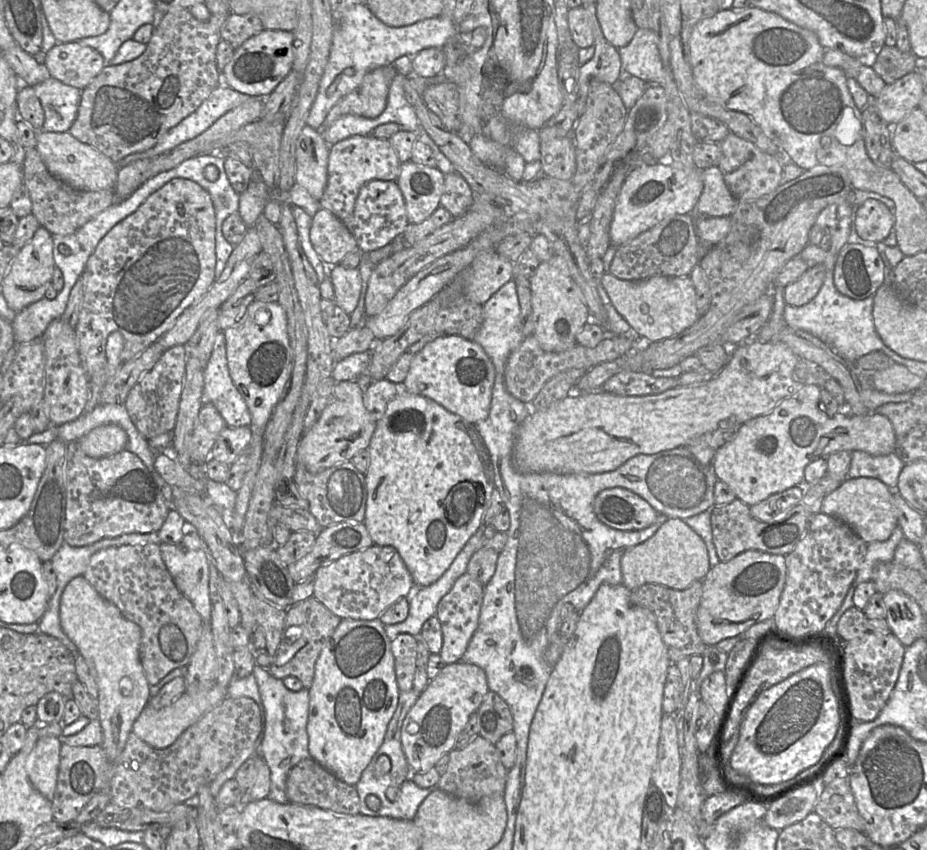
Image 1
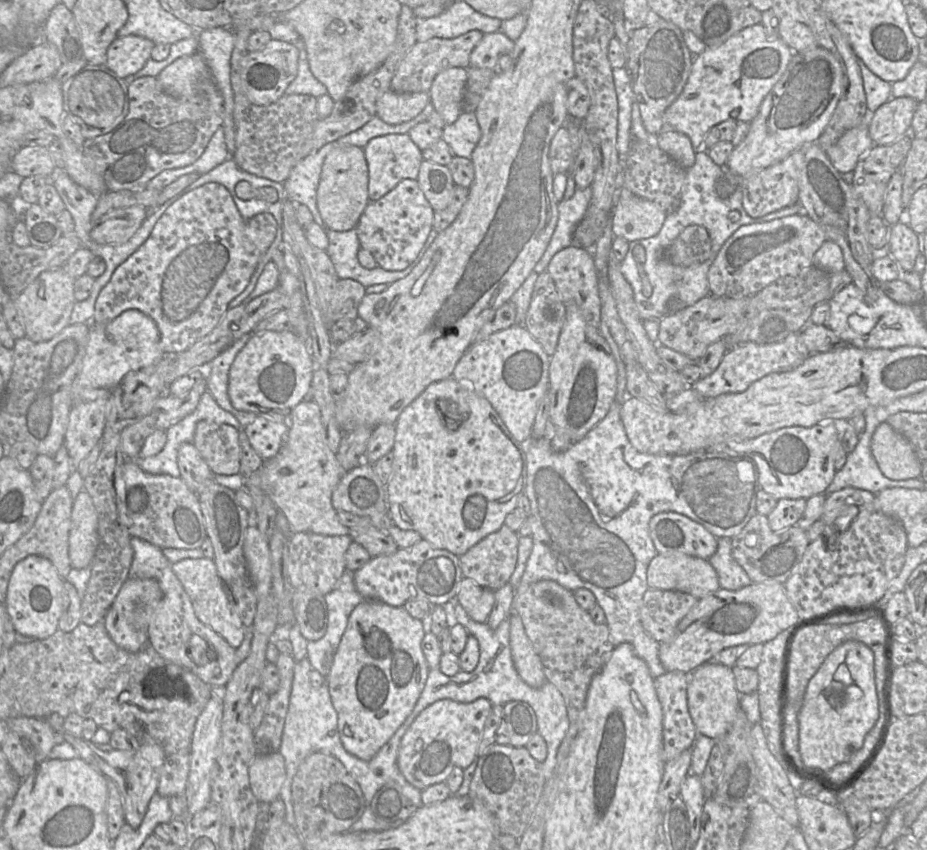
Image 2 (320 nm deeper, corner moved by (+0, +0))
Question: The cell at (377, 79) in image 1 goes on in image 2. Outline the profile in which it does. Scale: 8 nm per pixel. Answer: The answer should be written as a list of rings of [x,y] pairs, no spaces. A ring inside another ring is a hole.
[[[384,93],[376,102],[376,116],[389,125],[405,123],[419,115],[430,102],[428,93]]]

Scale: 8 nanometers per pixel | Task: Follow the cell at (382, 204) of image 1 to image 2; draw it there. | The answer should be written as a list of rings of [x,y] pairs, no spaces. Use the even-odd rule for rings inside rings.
[[[404,179],[382,198],[366,206],[356,226],[360,247],[368,250],[382,269],[404,270],[423,248],[433,229],[434,213],[418,182]]]

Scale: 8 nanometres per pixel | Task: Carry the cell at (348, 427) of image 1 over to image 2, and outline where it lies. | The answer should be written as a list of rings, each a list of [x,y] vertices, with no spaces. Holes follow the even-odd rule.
[[[305,399],[292,409],[287,422],[289,431],[281,449],[262,465],[262,490],[286,517],[293,533],[348,535],[350,529],[340,523],[331,504],[332,492],[346,471],[328,446],[319,406]]]

